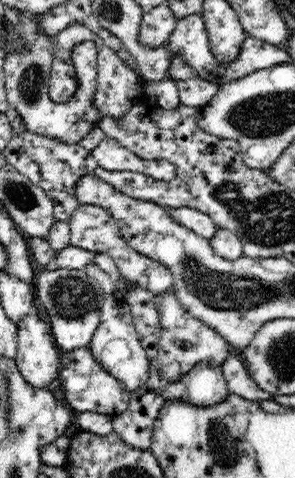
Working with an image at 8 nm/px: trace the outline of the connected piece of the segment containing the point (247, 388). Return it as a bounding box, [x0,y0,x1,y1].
[220,351,272,401]

